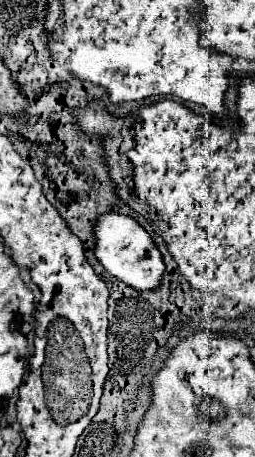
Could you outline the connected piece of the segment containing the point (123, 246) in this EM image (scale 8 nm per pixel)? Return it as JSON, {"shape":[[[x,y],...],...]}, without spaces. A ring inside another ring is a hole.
{"shape":[[[104,213],[94,223],[94,255],[96,259],[106,267],[110,275],[124,281],[126,285],[138,289],[138,291],[150,291],[160,285],[162,273],[164,273],[164,261],[162,255],[152,241],[150,233],[132,217],[120,215],[120,213]]]}

